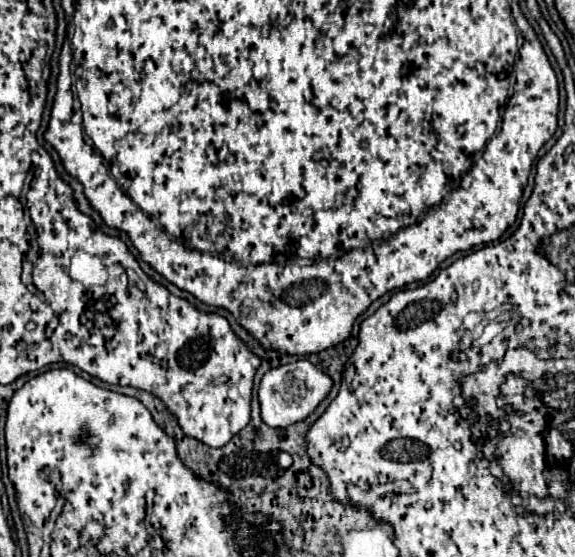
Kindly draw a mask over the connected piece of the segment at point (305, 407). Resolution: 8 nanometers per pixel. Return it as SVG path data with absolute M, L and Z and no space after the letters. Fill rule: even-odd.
M297 360L293 364L271 368L269 372L265 372L257 390L259 404L261 404L261 418L271 428L285 428L289 424L305 420L317 408L317 404L329 394L331 386L333 386L331 378L321 368L317 368L307 360ZM281 386L283 386L283 392L281 392Z

